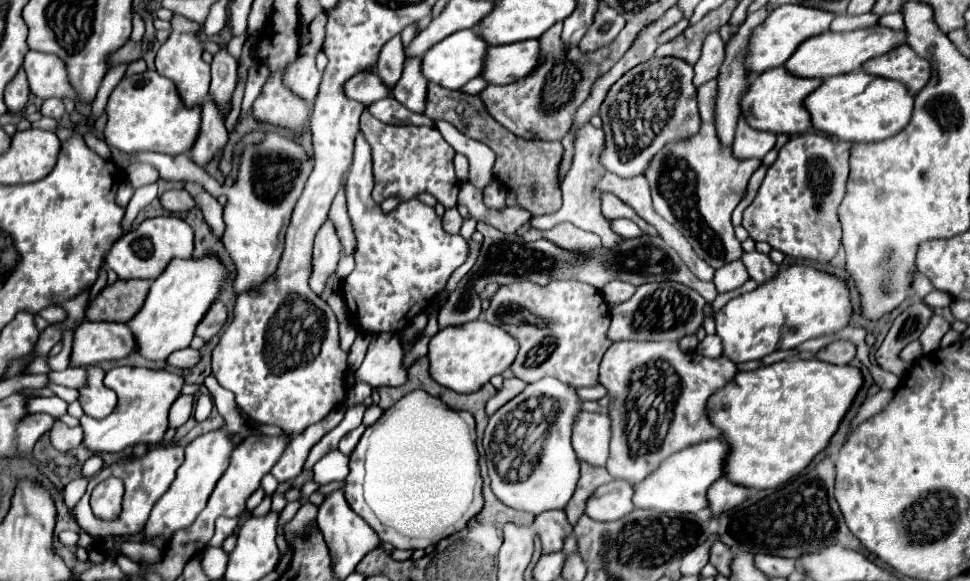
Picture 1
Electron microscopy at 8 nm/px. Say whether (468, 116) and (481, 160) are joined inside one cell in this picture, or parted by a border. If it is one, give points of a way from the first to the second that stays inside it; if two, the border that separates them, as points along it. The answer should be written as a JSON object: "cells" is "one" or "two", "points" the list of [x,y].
{"cells":"two","points":[[435,121],[450,122],[457,128],[460,128],[463,134],[491,148],[496,156],[492,169],[494,179]]}

